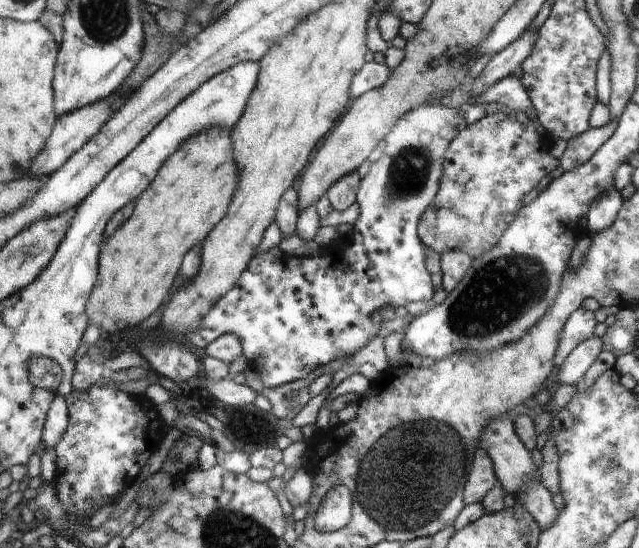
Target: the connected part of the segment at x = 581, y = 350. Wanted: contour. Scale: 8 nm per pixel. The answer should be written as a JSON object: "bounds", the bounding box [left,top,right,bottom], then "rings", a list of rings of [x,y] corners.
{"bounds":[557,335,604,384],"rings":[[[595,335],[582,341],[558,367],[557,377],[561,384],[577,384],[577,381],[584,377],[585,372],[597,360],[604,350],[603,337]]]}

